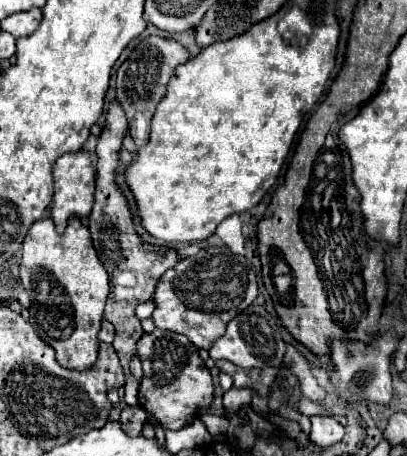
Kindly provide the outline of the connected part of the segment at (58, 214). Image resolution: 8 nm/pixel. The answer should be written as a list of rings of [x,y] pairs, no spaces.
[[[77,151],[77,153],[65,153],[57,159],[53,167],[53,179],[55,179],[55,195],[53,195],[53,207],[51,215],[57,225],[57,231],[61,233],[65,229],[65,223],[71,215],[77,217],[87,217],[93,199],[95,199],[95,189],[97,189],[97,171],[93,165],[93,157],[87,151]]]

